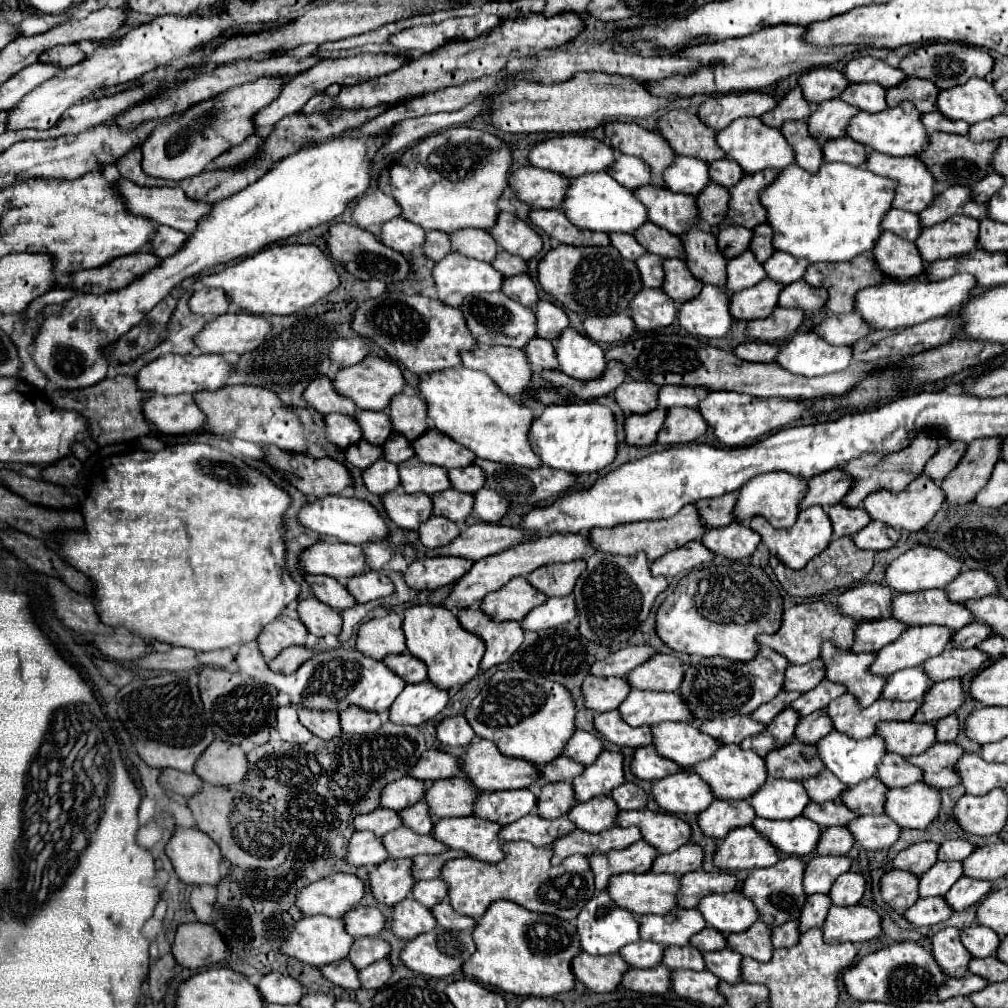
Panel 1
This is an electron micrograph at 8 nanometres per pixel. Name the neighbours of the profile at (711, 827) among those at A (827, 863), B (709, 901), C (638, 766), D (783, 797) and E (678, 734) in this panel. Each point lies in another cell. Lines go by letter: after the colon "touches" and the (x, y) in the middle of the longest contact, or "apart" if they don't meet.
A: apart
B: apart
C: apart
D: touches (752, 807)
E: apart

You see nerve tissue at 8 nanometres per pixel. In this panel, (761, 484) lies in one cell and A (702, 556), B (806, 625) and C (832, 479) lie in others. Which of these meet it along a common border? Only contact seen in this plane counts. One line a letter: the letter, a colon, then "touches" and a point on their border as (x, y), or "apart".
A: apart
B: apart
C: touches (804, 496)

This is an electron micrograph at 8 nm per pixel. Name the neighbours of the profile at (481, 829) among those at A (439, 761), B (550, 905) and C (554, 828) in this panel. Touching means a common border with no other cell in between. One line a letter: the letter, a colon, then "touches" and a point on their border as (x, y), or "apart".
A: apart
B: touches (489, 862)
C: touches (498, 836)

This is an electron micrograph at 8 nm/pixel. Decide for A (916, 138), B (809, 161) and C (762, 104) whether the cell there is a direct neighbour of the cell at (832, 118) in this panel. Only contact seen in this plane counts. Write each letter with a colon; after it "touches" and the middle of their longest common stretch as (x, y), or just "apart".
A: touches (848, 122)
B: touches (809, 133)
C: apart

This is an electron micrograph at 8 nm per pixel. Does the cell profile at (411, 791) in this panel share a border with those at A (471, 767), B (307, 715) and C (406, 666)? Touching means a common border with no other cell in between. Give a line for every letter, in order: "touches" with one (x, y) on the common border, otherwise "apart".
A: apart
B: apart
C: apart

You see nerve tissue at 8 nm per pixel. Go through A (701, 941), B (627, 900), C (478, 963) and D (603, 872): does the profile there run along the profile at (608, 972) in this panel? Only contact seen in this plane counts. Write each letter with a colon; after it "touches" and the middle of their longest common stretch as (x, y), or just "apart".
A: apart
B: apart
C: touches (570, 968)
D: apart

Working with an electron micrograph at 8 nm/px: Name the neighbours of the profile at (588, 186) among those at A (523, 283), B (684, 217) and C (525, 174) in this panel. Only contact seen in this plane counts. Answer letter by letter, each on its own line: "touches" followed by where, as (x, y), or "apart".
A: apart
B: touches (641, 204)
C: touches (564, 192)

